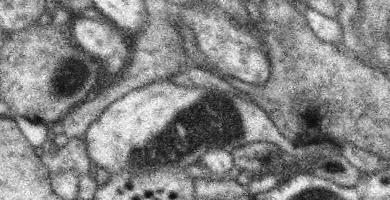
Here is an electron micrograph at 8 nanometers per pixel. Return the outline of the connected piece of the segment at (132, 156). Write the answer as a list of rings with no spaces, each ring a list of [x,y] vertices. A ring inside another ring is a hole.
[[[170,80],[151,81],[115,99],[102,113],[86,128],[83,135],[86,144],[86,155],[91,161],[93,169],[102,167],[109,175],[116,175],[119,171],[136,173],[142,163],[148,163],[154,169],[164,171],[178,171],[180,169],[194,169],[199,165],[199,157],[211,147],[219,147],[231,152],[232,149],[245,143],[255,141],[271,141],[281,151],[300,159],[318,157],[318,152],[305,154],[302,145],[294,143],[292,139],[282,135],[272,123],[267,113],[251,101],[244,101],[239,95],[221,92],[210,87],[184,87],[176,85]]]

